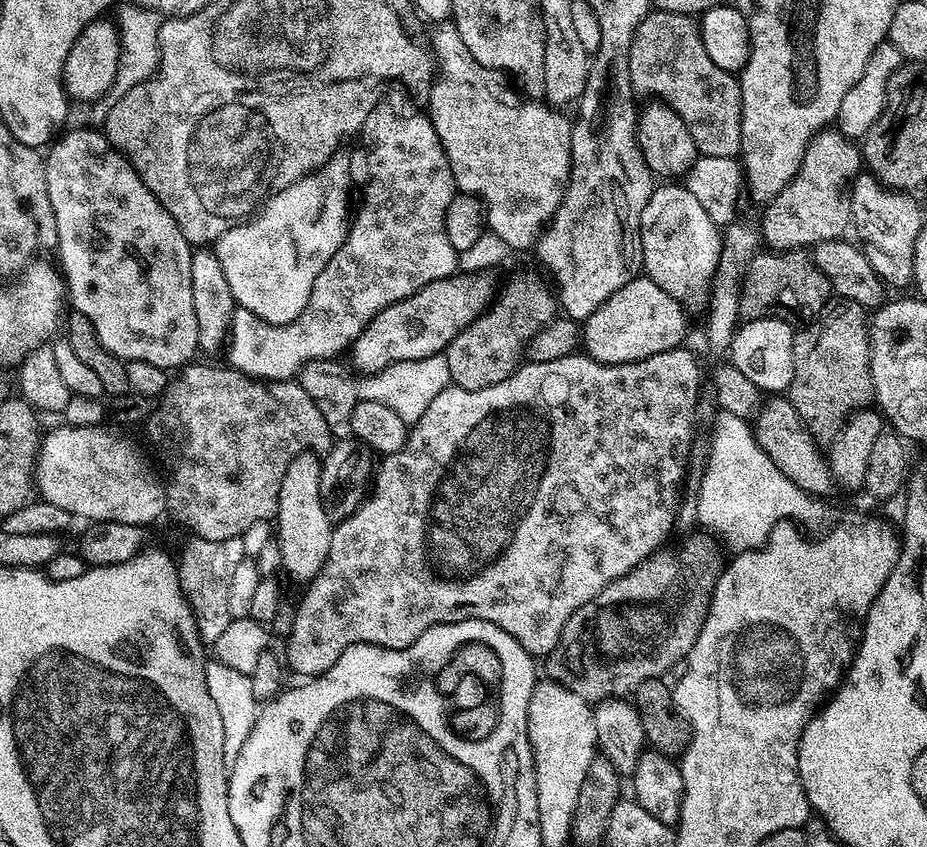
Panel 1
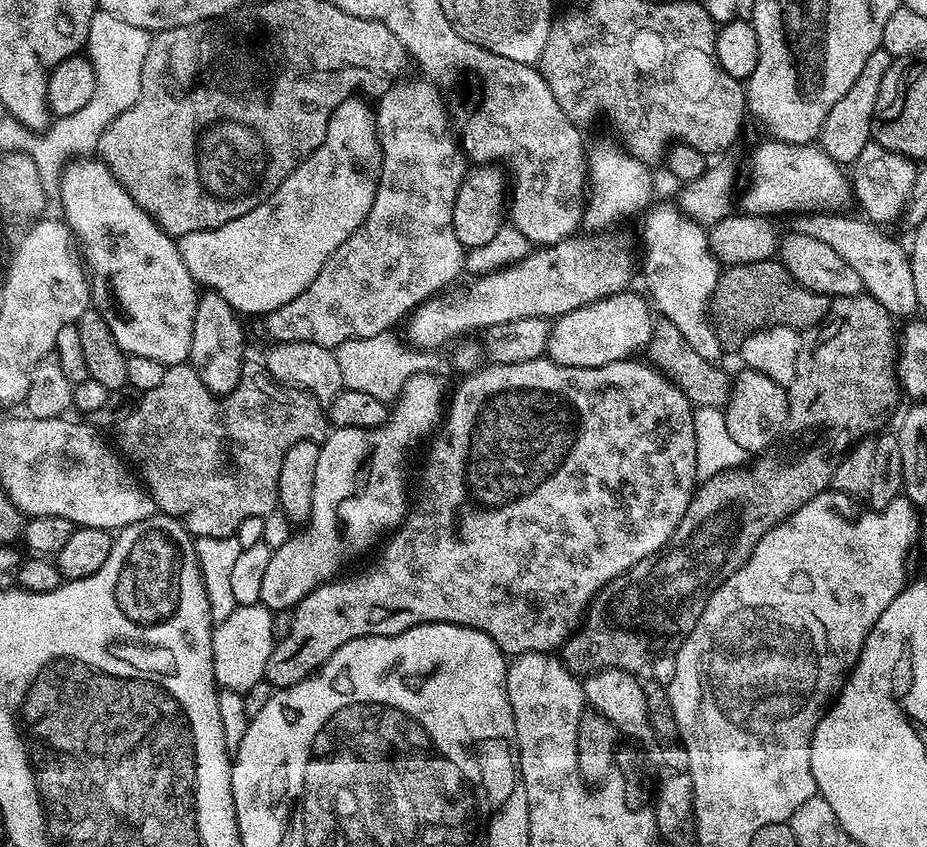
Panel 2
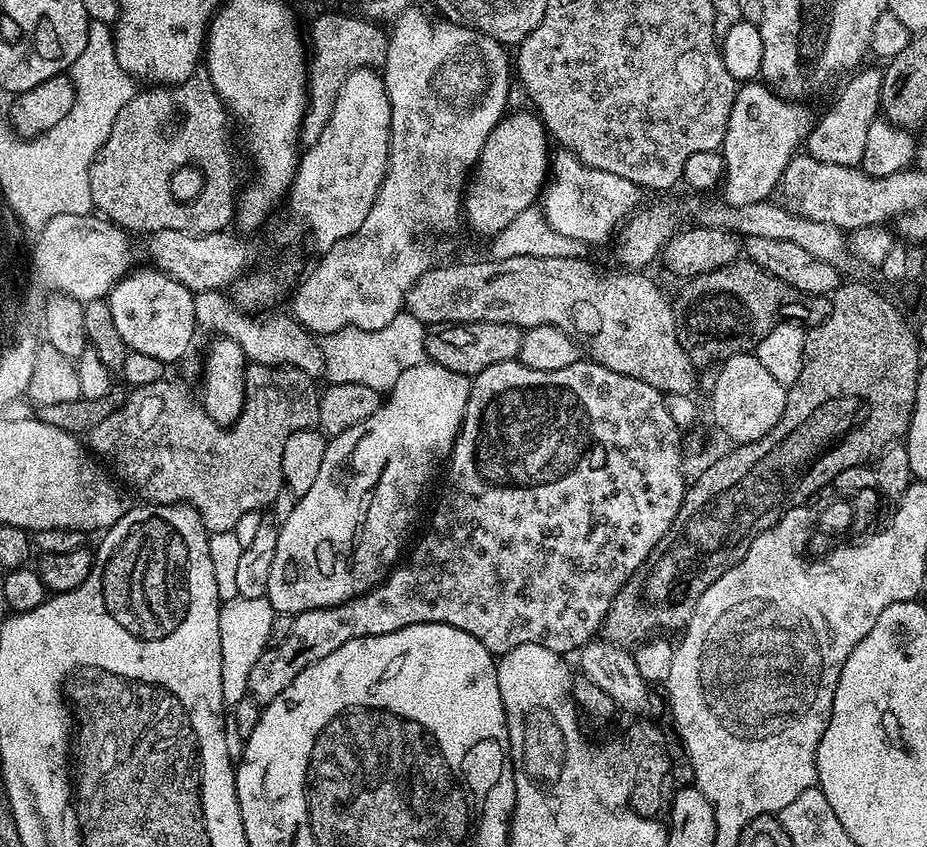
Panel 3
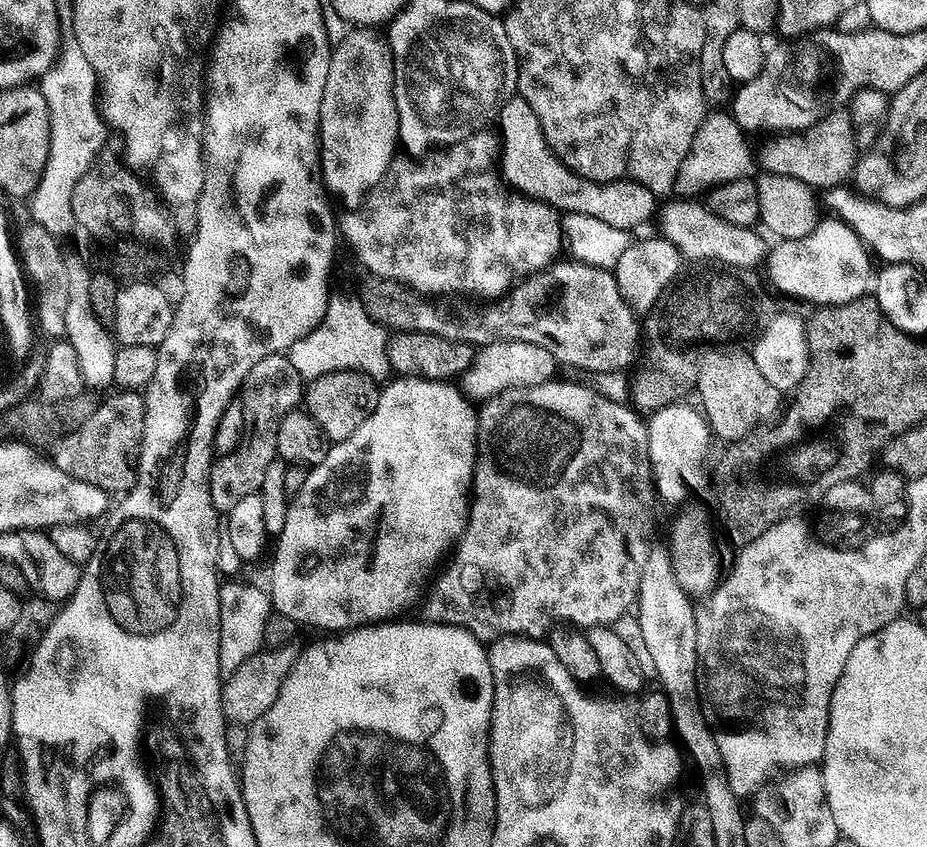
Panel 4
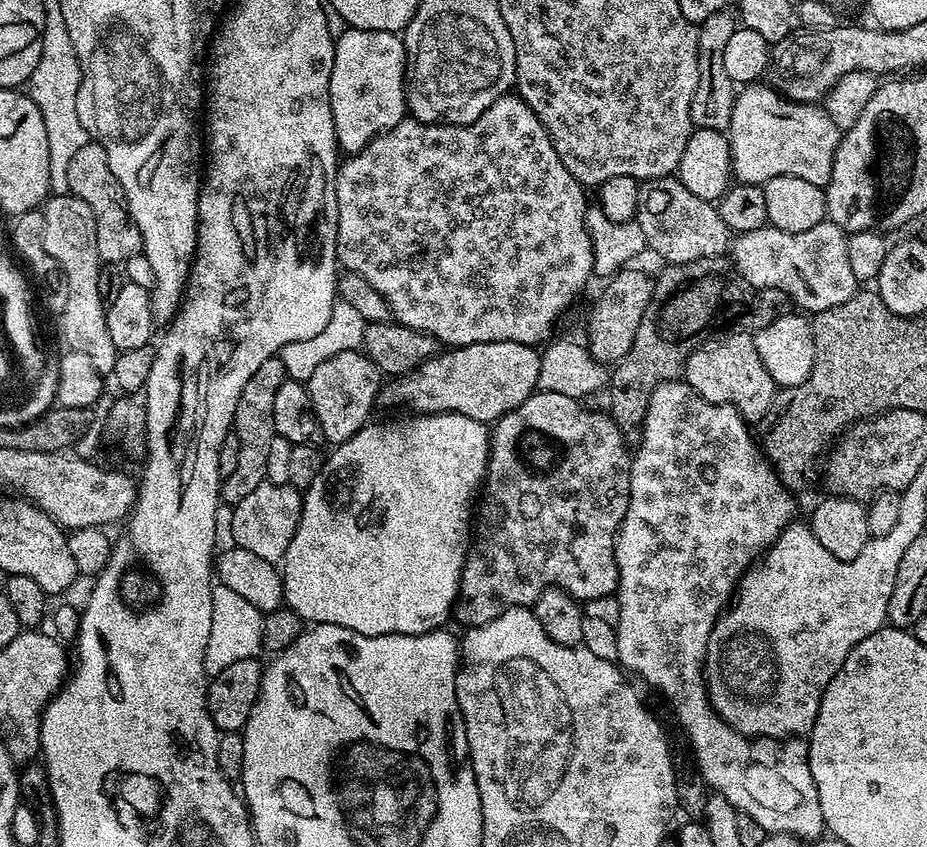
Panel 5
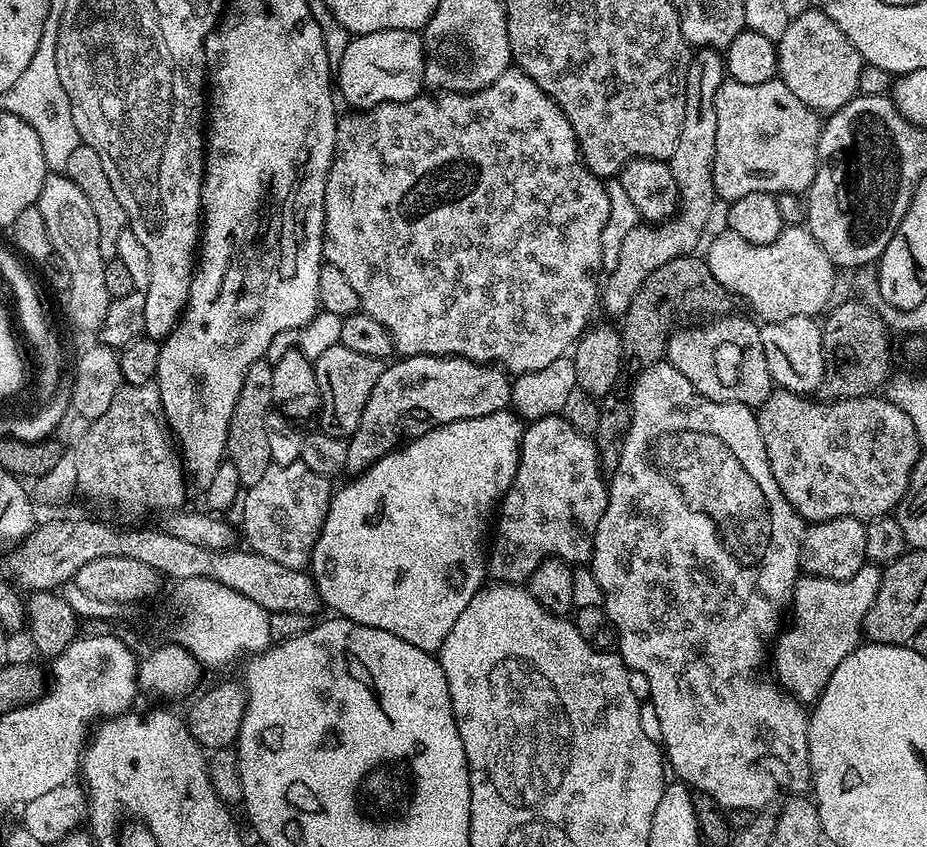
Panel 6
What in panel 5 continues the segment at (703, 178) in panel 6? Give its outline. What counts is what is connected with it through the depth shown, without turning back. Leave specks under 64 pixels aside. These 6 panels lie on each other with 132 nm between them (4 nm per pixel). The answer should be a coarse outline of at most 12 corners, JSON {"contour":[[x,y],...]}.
{"contour":[[728,10],[698,25],[697,129],[723,133],[738,88],[725,51],[737,27]]}

